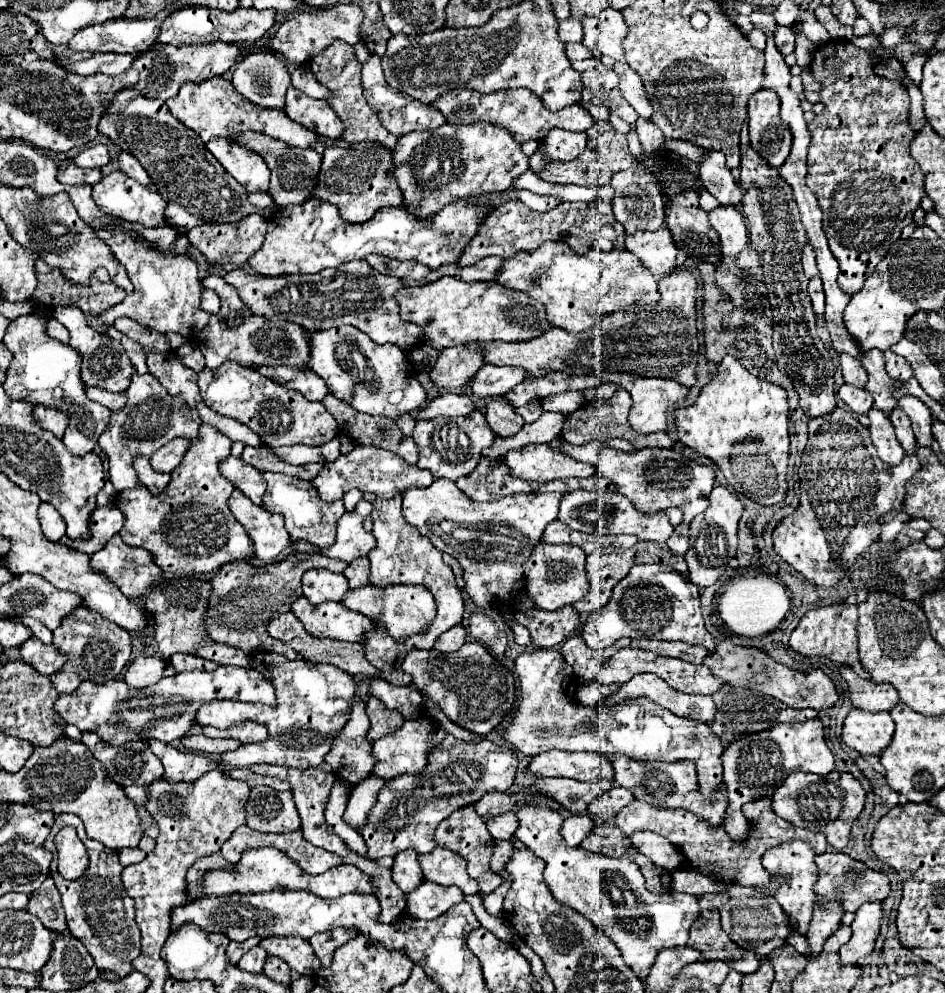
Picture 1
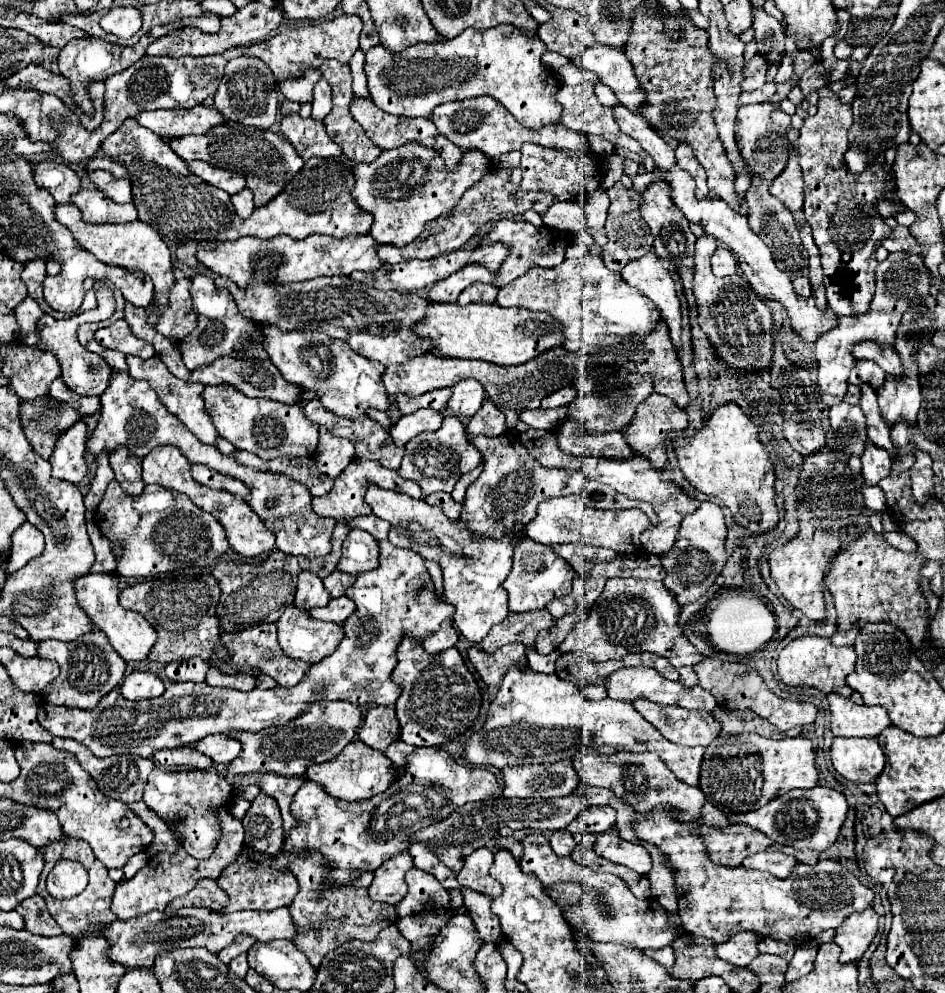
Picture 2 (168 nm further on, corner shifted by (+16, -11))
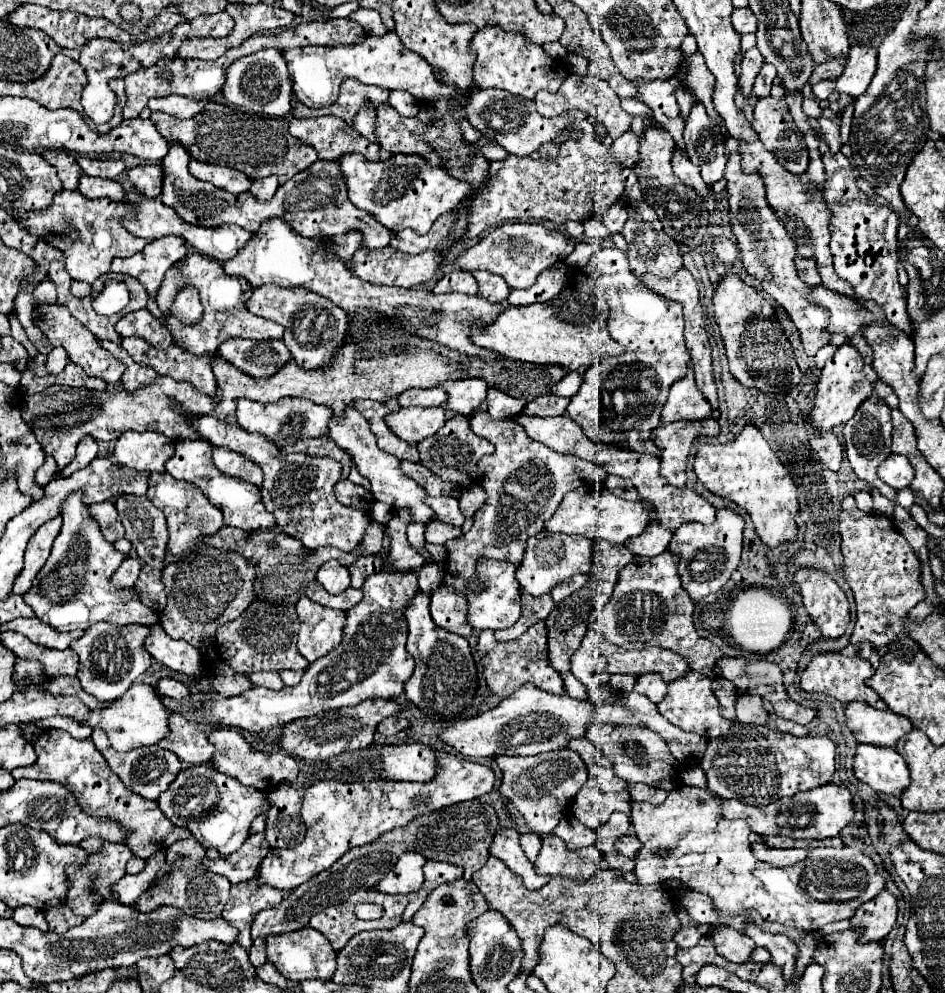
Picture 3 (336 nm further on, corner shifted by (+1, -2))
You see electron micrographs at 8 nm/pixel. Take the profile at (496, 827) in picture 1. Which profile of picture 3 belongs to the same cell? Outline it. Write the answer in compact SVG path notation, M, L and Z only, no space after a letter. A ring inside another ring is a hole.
M533 832L521 834L521 848L525 850L527 858L529 858L531 862L535 862L535 856L537 856L539 850L541 850L541 836L537 836L537 834L533 834Z

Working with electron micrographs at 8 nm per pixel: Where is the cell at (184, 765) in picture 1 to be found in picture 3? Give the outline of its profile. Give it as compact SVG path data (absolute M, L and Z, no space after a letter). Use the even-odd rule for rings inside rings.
M205 764L181 770L157 802L163 814L175 826L189 828L203 848L215 848L219 854L225 856L241 848L249 834L251 820L257 814L265 814L269 806L269 802L261 796L259 790L243 786L239 780L221 774L213 766Z

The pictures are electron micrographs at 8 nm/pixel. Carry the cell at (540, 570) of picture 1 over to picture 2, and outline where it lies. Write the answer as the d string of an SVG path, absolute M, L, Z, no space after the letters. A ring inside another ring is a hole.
M528 537L520 539L514 547L514 567L504 581L504 589L508 593L508 607L514 613L544 609L552 599L560 599L570 593L572 579L576 571L570 563L554 553L550 545L540 545Z

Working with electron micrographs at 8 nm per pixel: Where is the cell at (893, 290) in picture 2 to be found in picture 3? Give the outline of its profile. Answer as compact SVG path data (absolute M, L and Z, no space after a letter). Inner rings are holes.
M841 344L837 352L827 360L825 368L821 370L819 382L817 382L817 394L815 394L815 406L809 412L809 420L817 430L831 430L839 424L845 424L855 410L859 408L859 402L871 394L873 382L877 382L879 376L873 368L865 366L863 358L853 344Z

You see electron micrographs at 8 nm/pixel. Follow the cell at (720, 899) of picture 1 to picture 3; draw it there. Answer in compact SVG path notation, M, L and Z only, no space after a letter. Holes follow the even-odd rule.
M679 786L667 794L667 800L659 806L649 802L633 802L631 824L637 838L643 842L639 858L635 862L635 874L639 884L657 884L659 880L681 880L687 888L707 894L713 902L713 910L719 918L731 918L755 910L767 922L779 922L789 928L801 928L805 932L815 932L829 922L847 920L855 914L859 906L875 898L883 888L885 880L877 872L877 866L869 856L857 848L815 848L803 862L787 868L775 868L755 858L747 836L751 828L743 820L727 820L721 814L723 798L711 794L707 788Z

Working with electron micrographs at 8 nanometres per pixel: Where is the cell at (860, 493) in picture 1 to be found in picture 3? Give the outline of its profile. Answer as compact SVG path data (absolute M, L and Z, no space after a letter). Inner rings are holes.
M815 566L799 568L795 582L801 588L805 610L821 628L821 634L825 638L841 636L849 622L849 602L839 584Z

